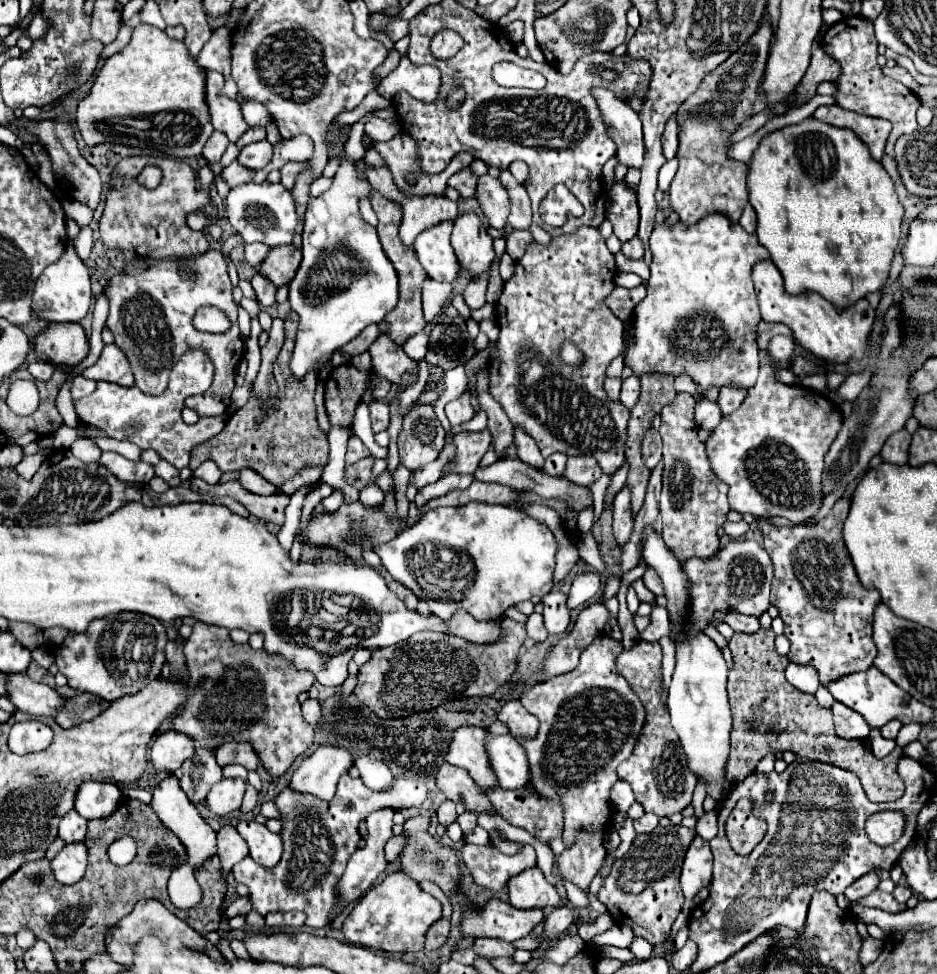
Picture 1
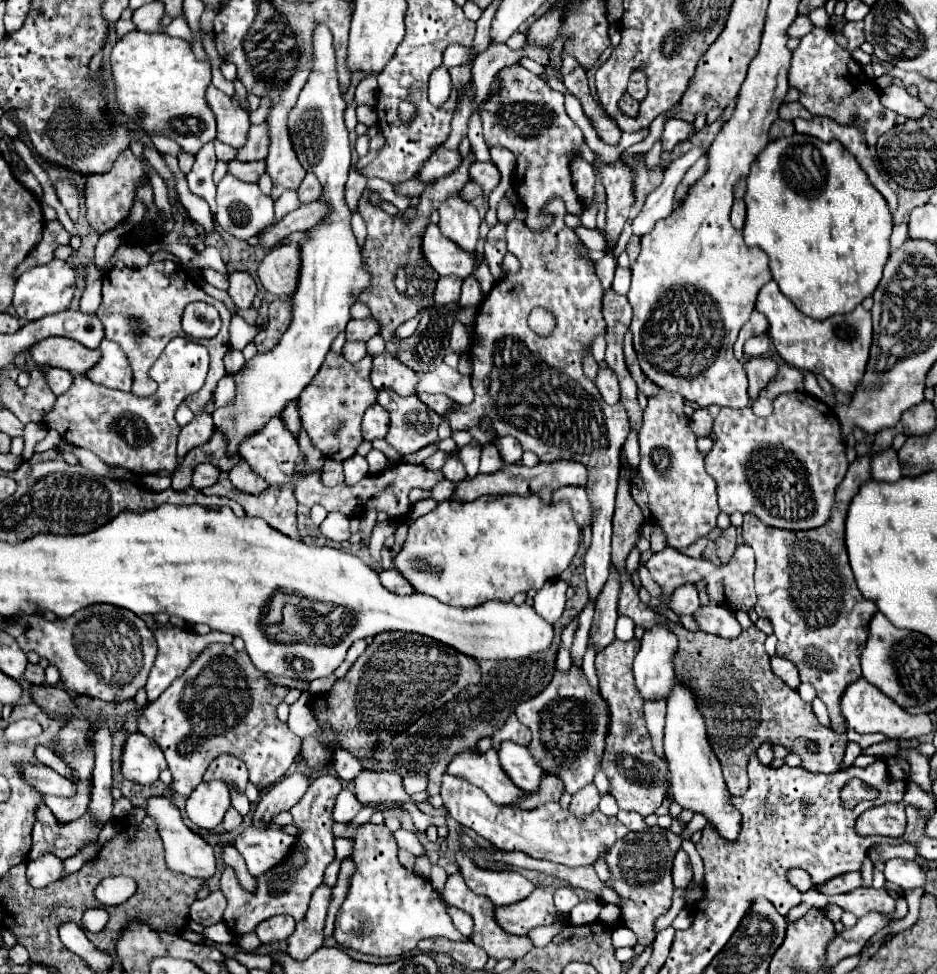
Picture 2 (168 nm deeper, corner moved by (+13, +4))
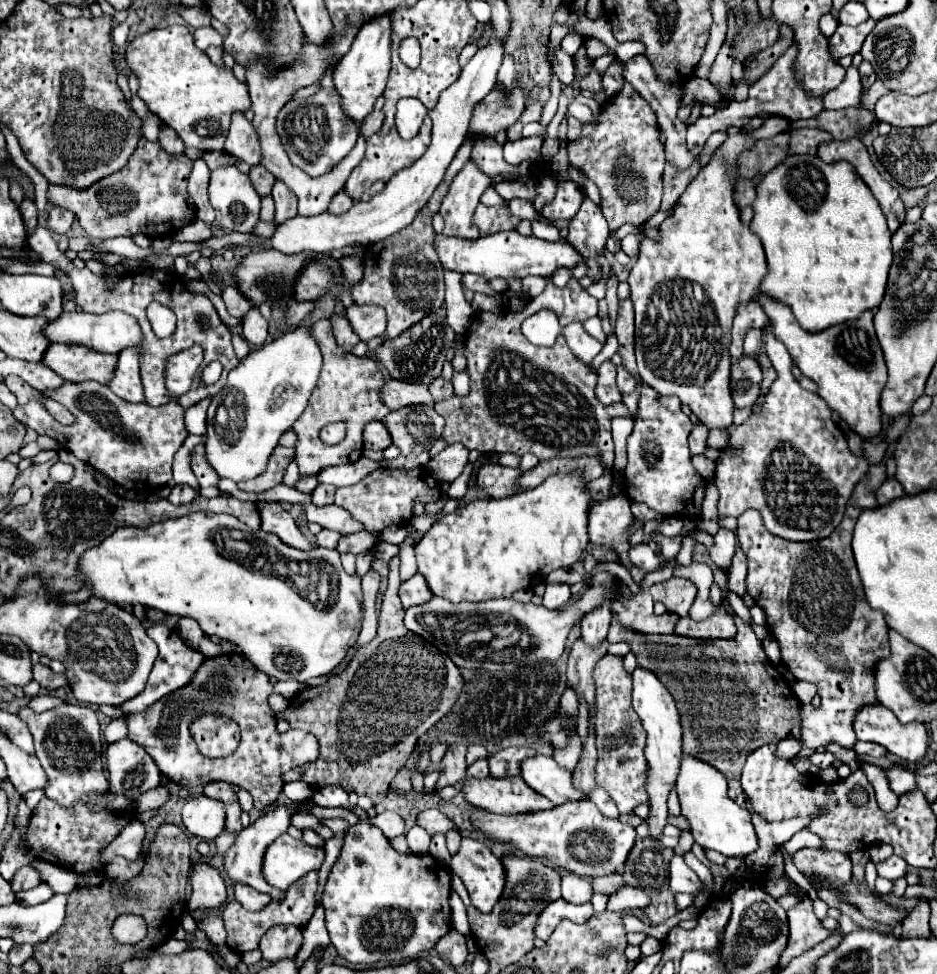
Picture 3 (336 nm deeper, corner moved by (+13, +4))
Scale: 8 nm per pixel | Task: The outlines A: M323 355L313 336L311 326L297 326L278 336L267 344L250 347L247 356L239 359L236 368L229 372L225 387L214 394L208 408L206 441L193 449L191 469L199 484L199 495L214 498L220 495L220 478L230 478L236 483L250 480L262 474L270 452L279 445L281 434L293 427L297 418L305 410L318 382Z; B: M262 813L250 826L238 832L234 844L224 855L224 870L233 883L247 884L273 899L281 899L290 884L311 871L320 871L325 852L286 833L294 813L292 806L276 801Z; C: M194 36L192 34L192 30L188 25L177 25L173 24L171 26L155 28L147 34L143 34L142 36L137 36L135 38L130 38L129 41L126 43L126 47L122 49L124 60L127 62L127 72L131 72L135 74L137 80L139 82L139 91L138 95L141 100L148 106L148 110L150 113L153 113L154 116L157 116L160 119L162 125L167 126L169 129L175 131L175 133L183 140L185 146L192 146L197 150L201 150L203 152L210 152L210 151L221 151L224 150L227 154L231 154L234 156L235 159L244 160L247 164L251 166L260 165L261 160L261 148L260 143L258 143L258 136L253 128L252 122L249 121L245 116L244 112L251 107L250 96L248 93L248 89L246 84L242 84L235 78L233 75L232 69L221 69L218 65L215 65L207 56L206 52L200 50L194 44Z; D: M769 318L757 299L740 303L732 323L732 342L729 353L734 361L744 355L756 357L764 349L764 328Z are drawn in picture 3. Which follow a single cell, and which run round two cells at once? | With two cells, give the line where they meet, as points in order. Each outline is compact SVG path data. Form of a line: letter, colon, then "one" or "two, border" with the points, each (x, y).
A: two, border (204, 444), (206, 460), (220, 477)
B: two, border (285, 833), (281, 833), (271, 842), (261, 857), (261, 875), (283, 891)
C: two, border (242, 113), (235, 111), (230, 116), (228, 130), (223, 143), (224, 149)
D: two, border (763, 331), (760, 328), (754, 328), (744, 336), (742, 342), (744, 354)

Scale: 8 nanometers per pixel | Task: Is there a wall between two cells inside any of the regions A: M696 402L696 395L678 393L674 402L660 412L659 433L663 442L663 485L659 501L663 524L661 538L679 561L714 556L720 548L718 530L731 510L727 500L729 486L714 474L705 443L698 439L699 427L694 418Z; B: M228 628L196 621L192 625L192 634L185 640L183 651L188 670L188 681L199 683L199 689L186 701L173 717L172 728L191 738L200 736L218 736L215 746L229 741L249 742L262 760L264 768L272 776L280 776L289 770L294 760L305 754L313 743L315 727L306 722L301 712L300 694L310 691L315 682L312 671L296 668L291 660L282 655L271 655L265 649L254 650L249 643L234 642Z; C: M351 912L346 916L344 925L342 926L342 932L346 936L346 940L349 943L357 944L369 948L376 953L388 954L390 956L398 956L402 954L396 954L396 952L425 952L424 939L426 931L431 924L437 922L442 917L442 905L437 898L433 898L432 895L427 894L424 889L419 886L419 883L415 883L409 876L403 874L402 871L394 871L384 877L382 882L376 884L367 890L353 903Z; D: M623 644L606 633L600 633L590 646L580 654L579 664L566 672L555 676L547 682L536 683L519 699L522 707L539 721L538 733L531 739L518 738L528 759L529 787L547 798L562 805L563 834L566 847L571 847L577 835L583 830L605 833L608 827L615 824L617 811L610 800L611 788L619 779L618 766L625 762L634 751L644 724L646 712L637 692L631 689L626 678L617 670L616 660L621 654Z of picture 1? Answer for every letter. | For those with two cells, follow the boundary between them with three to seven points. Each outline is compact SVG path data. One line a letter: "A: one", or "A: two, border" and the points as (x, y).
A: one
B: one
C: one
D: one

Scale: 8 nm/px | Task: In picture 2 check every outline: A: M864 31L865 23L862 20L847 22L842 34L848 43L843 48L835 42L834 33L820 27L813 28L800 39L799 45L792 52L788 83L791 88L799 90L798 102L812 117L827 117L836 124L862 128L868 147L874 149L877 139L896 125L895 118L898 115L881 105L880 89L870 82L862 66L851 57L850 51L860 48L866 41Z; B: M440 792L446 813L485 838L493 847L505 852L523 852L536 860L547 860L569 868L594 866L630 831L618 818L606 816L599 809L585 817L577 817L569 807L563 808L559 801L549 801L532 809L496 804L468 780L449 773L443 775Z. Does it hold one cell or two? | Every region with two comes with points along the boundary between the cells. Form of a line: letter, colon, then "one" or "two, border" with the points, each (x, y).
A: one
B: one

